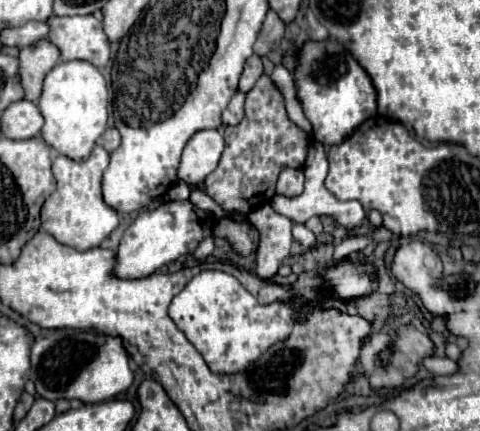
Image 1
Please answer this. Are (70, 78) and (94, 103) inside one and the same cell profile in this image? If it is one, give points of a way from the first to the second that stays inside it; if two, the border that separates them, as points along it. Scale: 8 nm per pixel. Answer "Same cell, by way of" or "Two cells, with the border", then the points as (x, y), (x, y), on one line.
Same cell, by way of (81, 88)

